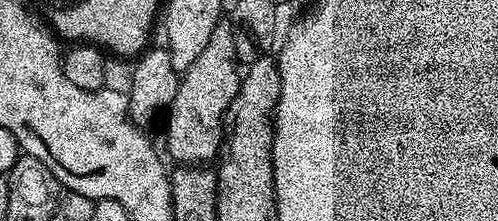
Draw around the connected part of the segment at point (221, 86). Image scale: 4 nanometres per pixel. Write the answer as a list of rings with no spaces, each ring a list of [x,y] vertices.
[[[220,22],[206,43],[205,50],[179,77],[177,94],[166,109],[167,152],[179,166],[203,166],[218,157],[223,147],[223,115],[239,89],[241,65],[233,50],[230,23]]]

